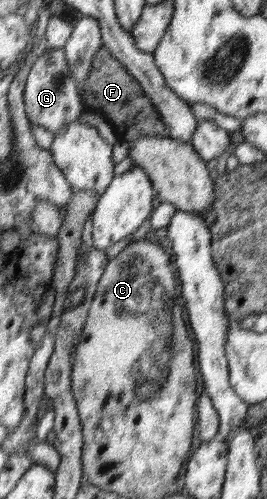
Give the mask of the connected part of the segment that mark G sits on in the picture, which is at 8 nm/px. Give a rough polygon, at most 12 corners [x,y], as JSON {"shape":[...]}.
{"shape":[[62,48],[33,63],[24,87],[30,125],[54,134],[82,115]]}

